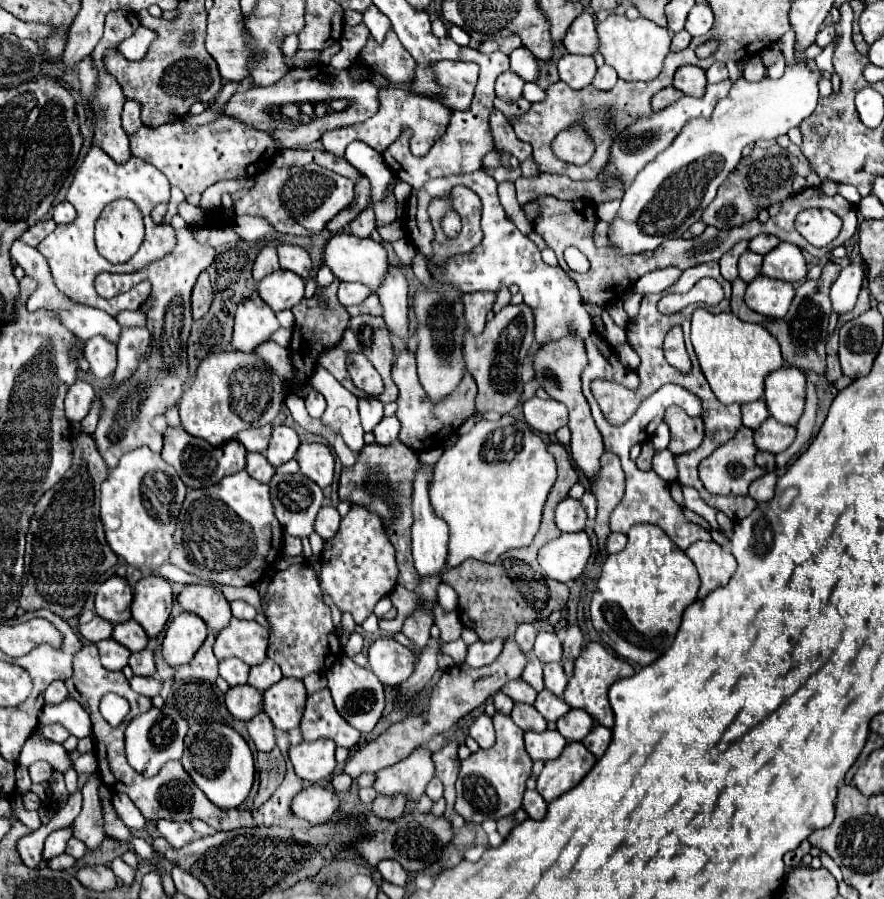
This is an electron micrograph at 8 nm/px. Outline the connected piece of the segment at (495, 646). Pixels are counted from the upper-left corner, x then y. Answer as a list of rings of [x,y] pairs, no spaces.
[[[496,638],[496,640],[490,640],[490,642],[474,642],[470,648],[468,648],[468,656],[466,656],[466,664],[470,664],[472,668],[480,668],[480,666],[488,666],[492,664],[500,652],[502,652],[502,646],[504,646],[504,640]]]

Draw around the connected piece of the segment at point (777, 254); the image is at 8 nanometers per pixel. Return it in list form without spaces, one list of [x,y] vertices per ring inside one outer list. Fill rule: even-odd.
[[[780,242],[772,252],[764,256],[764,264],[760,274],[786,280],[786,282],[802,282],[806,280],[806,262],[798,246],[790,242]]]

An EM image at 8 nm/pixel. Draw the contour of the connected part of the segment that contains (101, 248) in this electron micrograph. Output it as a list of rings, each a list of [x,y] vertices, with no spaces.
[[[132,202],[108,204],[96,222],[98,252],[112,264],[128,262],[144,240],[144,222]]]

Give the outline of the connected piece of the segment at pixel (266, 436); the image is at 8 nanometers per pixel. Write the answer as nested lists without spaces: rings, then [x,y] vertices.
[[[260,426],[260,428],[248,428],[244,432],[240,432],[238,440],[244,444],[244,448],[248,452],[260,452],[264,454],[270,442],[270,434],[272,434],[272,426]]]

